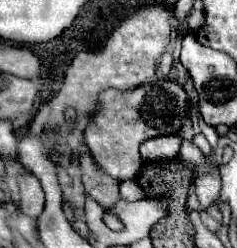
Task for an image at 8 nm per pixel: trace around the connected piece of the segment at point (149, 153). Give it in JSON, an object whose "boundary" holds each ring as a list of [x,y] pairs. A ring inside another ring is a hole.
{"boundary":[[[181,133],[159,135],[141,143],[143,159],[175,159],[179,155],[183,137]]]}

